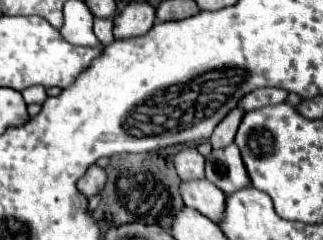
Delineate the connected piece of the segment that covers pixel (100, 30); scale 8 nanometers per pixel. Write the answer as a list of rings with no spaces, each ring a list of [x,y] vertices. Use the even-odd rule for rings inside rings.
[[[94,17],[94,35],[100,39],[102,45],[110,45],[114,41],[112,19],[98,19],[98,17]]]

